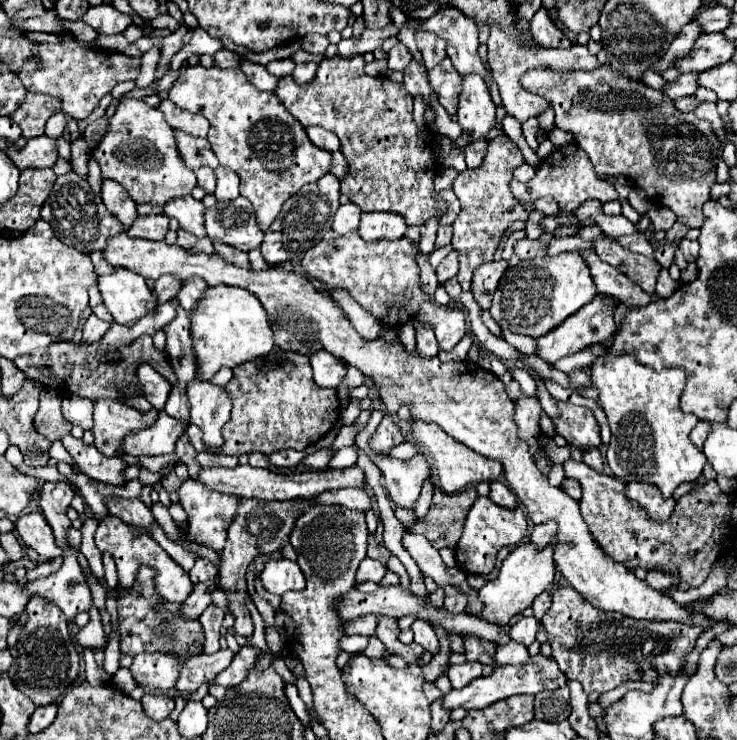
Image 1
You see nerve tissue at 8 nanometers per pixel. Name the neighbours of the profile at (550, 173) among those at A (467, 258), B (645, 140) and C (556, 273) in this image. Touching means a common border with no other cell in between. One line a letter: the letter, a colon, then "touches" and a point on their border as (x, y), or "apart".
A: touches (514, 196)
B: touches (589, 160)
C: apart

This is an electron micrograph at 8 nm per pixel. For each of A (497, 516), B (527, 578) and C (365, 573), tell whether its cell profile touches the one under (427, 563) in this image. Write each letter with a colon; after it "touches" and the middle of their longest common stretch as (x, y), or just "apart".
A: touches (461, 569)
B: touches (480, 603)
C: apart

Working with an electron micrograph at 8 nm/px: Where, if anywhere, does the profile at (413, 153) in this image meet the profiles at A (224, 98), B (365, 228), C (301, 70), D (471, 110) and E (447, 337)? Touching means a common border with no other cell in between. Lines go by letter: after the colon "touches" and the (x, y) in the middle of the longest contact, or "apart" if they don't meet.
A: touches (288, 110)
B: touches (389, 212)
C: touches (308, 82)
D: apart
E: apart

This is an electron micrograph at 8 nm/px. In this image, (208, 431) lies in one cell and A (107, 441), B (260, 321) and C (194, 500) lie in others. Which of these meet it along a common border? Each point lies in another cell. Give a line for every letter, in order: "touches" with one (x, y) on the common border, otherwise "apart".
A: apart
B: touches (202, 379)
C: apart

